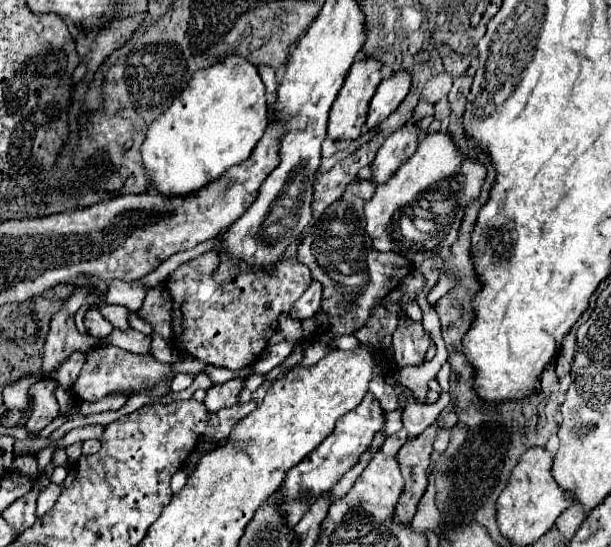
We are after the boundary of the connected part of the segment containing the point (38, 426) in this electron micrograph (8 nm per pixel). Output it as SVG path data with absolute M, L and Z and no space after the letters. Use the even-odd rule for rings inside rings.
M45 378L39 384L33 384L29 390L29 396L35 400L35 408L33 408L33 416L27 420L25 428L29 432L29 436L37 438L39 432L45 428L45 424L49 420L54 420L59 414L59 405L55 398L55 386L57 382Z

